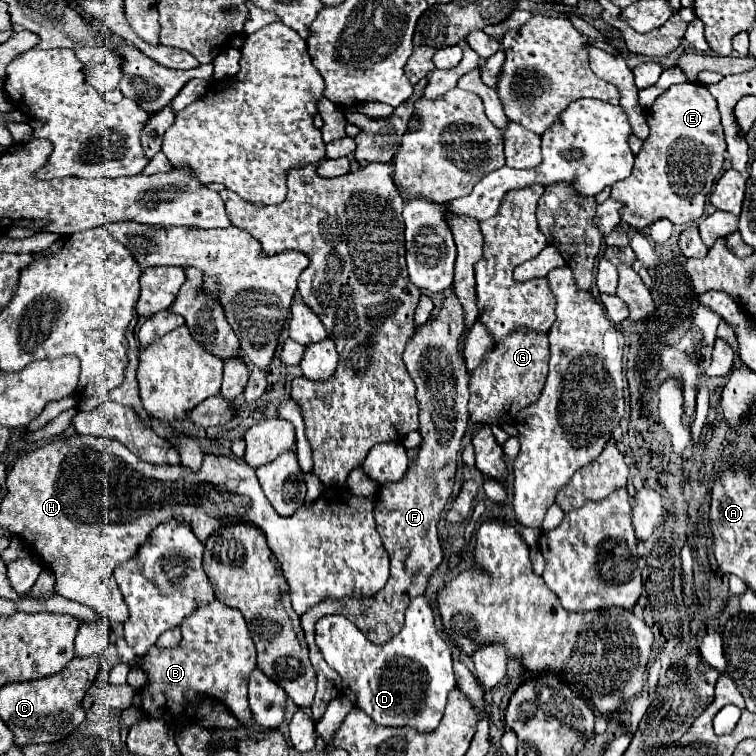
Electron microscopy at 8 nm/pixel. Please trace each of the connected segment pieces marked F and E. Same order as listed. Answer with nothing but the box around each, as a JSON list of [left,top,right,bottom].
[[300,290,468,720],[612,82,726,228]]

